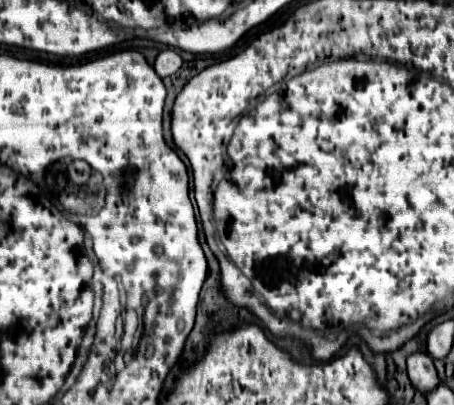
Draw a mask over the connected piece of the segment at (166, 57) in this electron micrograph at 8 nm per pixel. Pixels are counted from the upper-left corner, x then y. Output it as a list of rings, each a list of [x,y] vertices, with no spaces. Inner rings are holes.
[[[162,50],[158,56],[156,56],[156,62],[154,62],[154,70],[158,72],[160,78],[166,78],[166,76],[172,76],[174,72],[178,72],[182,66],[182,58],[176,50]]]

